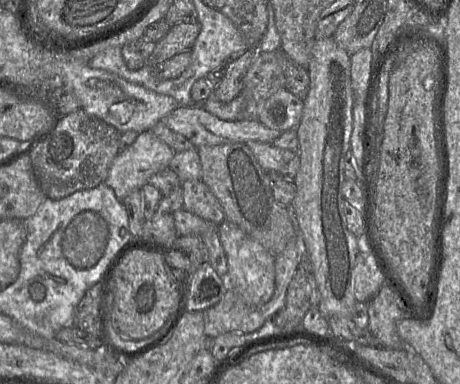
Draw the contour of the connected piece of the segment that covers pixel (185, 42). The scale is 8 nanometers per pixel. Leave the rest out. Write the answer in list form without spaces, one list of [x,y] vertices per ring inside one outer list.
[[[178,23],[170,27],[168,33],[158,42],[146,60],[147,65],[158,66],[174,55],[191,50],[201,26],[195,23]]]

